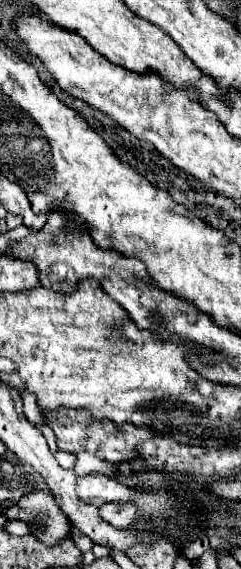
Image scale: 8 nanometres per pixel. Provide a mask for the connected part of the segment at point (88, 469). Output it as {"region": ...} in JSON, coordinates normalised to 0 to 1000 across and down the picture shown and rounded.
{"region":[[[344,794],[344,798],[320,798],[320,815],[311,815],[311,833],[320,833],[320,837],[402,833],[402,830],[444,833],[444,837],[494,833],[494,826],[485,826],[477,815],[452,815],[452,812],[436,812],[436,808],[411,808],[411,805],[394,805],[394,801],[369,801],[369,798],[353,798],[353,794]]]}

